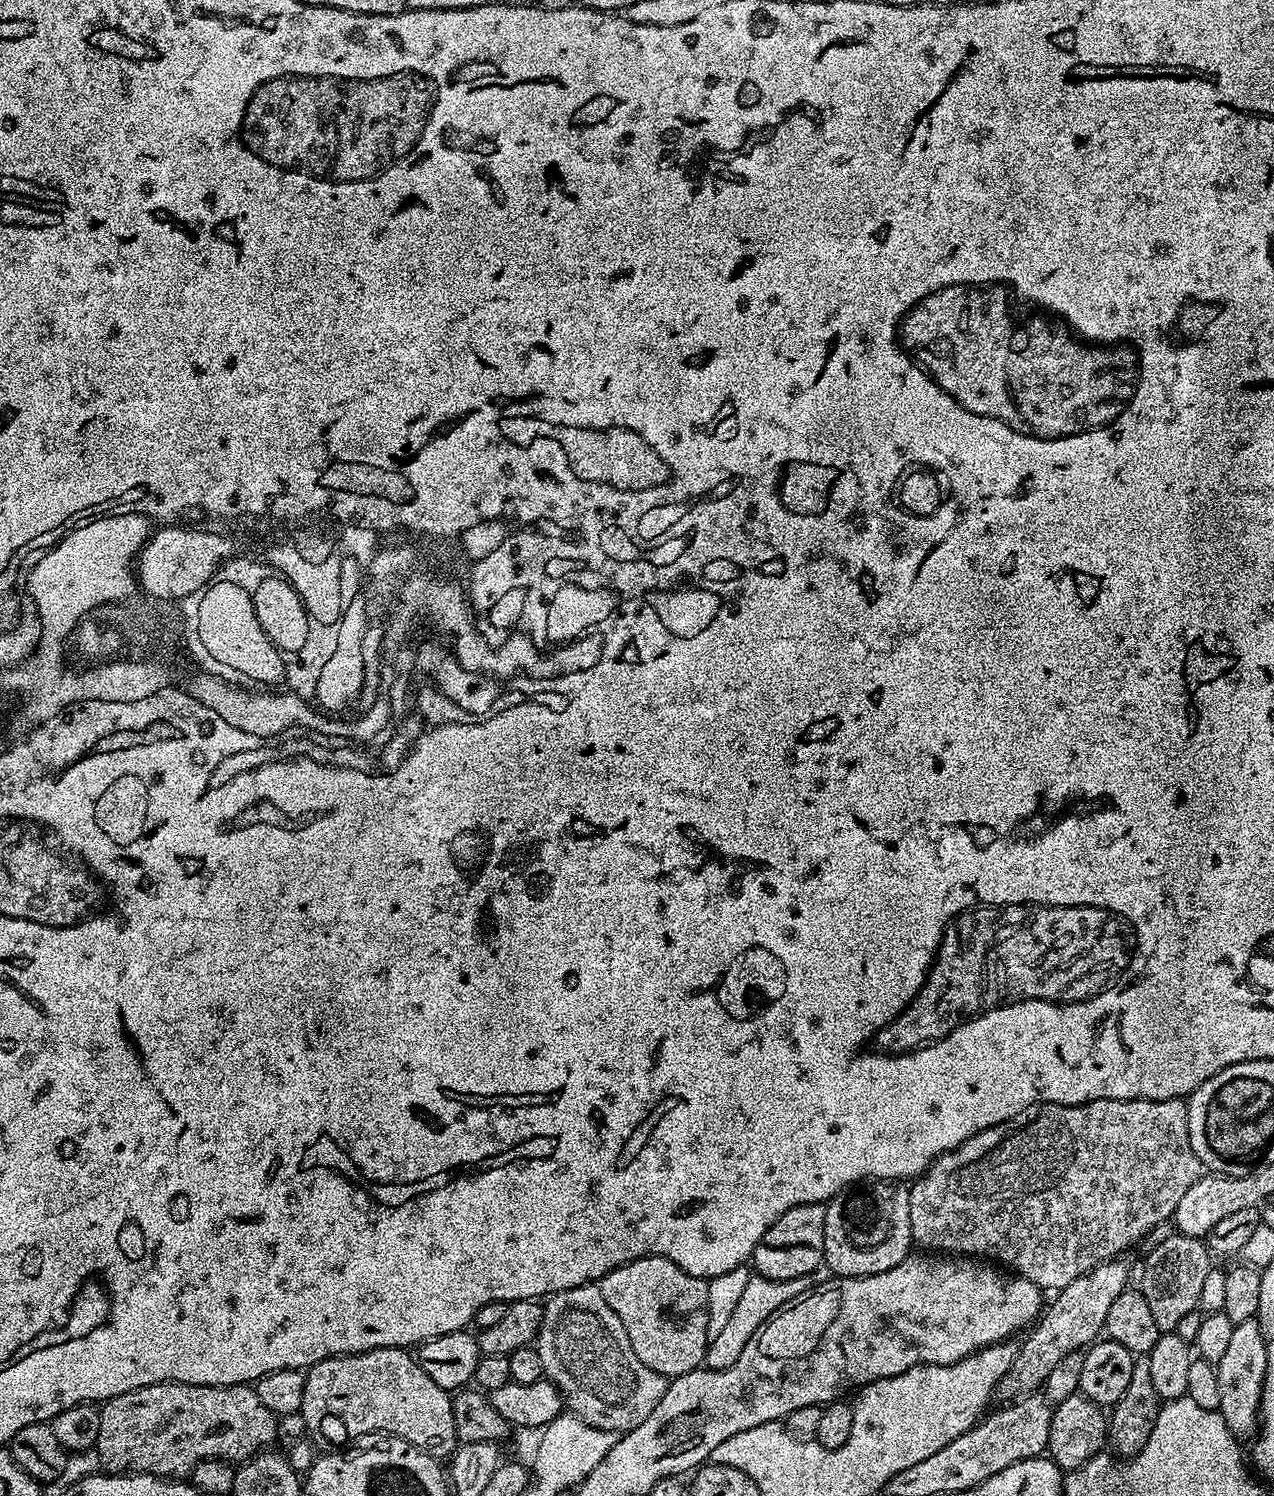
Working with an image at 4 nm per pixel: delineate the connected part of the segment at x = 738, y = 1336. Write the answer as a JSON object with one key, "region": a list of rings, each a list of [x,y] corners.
{"region":[[[755,1274],[746,1282],[746,1291],[741,1295],[736,1308],[730,1314],[726,1327],[718,1335],[711,1337],[708,1342],[708,1352],[704,1355],[704,1364],[714,1370],[726,1370],[738,1362],[738,1354],[746,1350],[746,1342],[760,1333],[760,1329],[781,1311],[785,1306],[791,1305],[801,1296],[812,1291],[814,1280],[812,1276],[803,1276],[793,1280],[771,1280],[765,1276]]]}

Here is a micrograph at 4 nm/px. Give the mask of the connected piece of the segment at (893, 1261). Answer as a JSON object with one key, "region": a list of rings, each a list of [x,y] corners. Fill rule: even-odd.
{"region":[[[865,1180],[843,1188],[826,1204],[824,1264],[836,1278],[873,1276],[894,1270],[913,1251],[909,1185],[898,1180]]]}

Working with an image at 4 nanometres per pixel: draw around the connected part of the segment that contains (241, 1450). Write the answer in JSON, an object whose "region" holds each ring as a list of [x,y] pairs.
{"region":[[[151,1384],[142,1386],[138,1390],[130,1390],[126,1394],[118,1394],[112,1400],[103,1401],[100,1408],[102,1422],[98,1425],[98,1442],[95,1451],[100,1459],[101,1469],[109,1476],[130,1476],[139,1474],[141,1476],[159,1476],[161,1478],[188,1478],[191,1477],[194,1466],[203,1460],[226,1460],[229,1462],[243,1462],[255,1456],[261,1450],[268,1450],[277,1443],[276,1434],[277,1417],[266,1406],[262,1406],[262,1401],[258,1399],[255,1387],[247,1384],[231,1384],[223,1388],[222,1386],[210,1386],[209,1384]]]}

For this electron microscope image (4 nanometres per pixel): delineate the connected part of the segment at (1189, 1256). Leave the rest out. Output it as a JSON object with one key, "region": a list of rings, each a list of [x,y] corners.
{"region":[[[1171,1235],[1149,1250],[1138,1283],[1138,1289],[1150,1306],[1151,1317],[1154,1318],[1160,1334],[1175,1333],[1178,1321],[1185,1314],[1200,1308],[1202,1285],[1205,1283],[1207,1272],[1214,1268],[1213,1257],[1203,1239],[1195,1236]]]}

